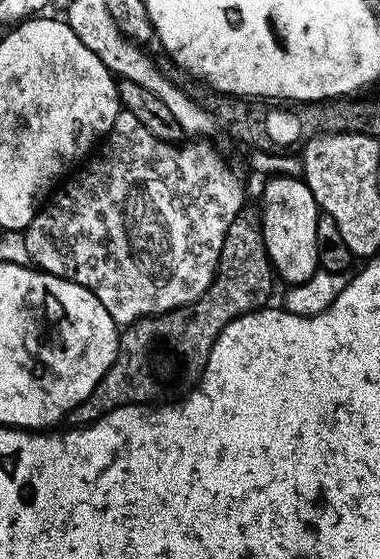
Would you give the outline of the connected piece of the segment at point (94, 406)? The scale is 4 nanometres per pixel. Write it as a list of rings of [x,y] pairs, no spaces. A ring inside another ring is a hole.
[[[247,213],[237,215],[222,241],[222,253],[216,266],[216,275],[212,278],[206,293],[202,293],[202,297],[195,299],[189,306],[175,307],[172,311],[150,315],[146,319],[125,326],[119,332],[120,344],[110,369],[104,374],[92,396],[72,410],[71,422],[76,425],[87,425],[95,419],[102,418],[106,411],[112,411],[126,403],[148,405],[159,400],[156,399],[159,395],[180,397],[191,391],[199,383],[200,375],[206,369],[206,361],[210,357],[210,349],[214,349],[214,341],[218,341],[222,329],[226,329],[226,325],[230,325],[230,321],[238,317],[261,310],[271,300],[268,298],[272,295],[272,279],[274,280],[274,272],[264,248],[264,237],[257,216]]]

